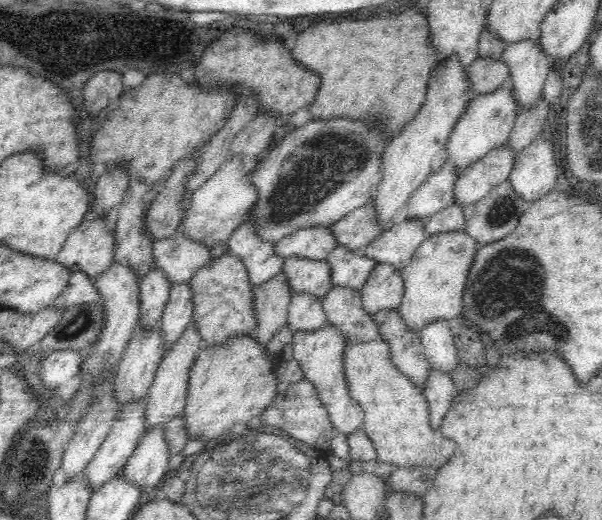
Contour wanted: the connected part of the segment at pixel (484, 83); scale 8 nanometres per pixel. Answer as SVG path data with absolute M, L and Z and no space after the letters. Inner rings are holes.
M475 59L466 69L471 82L472 99L479 95L495 93L509 82L510 72L502 59Z

